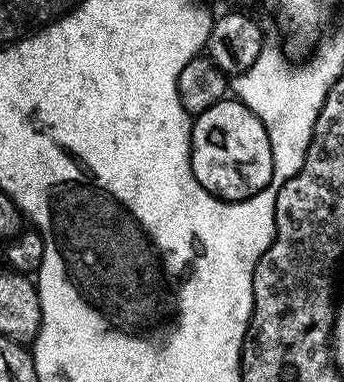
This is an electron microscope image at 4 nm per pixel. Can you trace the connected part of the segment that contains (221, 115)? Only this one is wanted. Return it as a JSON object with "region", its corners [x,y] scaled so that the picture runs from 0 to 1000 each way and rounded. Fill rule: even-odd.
{"region":[[[654,251],[634,272],[567,301],[558,322],[558,448],[625,518],[701,529],[773,492],[791,469],[791,390],[767,314],[709,267]]]}

